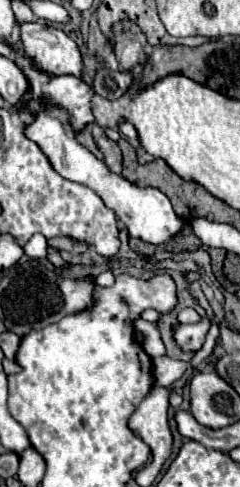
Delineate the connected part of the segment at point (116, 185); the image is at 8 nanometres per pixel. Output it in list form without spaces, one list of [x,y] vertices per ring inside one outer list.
[[[44,109],[36,111],[36,121],[26,129],[26,135],[40,145],[40,149],[46,153],[46,157],[50,159],[52,167],[70,181],[82,183],[90,189],[94,189],[104,203],[118,215],[118,219],[122,221],[122,225],[128,229],[130,237],[140,237],[142,241],[150,243],[150,245],[162,245],[166,241],[170,241],[172,237],[176,237],[182,229],[184,229],[184,221],[174,213],[170,199],[154,189],[154,187],[138,187],[118,175],[114,175],[112,171],[106,169],[106,165],[102,161],[98,161],[84,145],[78,143],[78,139],[74,135],[70,135],[66,131],[66,127],[54,119],[50,113],[46,113]]]

